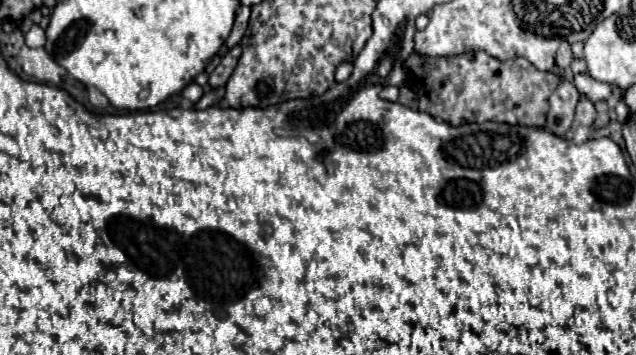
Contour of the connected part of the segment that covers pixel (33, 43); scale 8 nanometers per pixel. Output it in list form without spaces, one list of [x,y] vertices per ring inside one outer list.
[[[34,24],[34,26],[26,32],[24,40],[26,40],[26,46],[30,46],[30,48],[38,48],[38,46],[44,44],[44,30],[42,30],[38,24]]]

